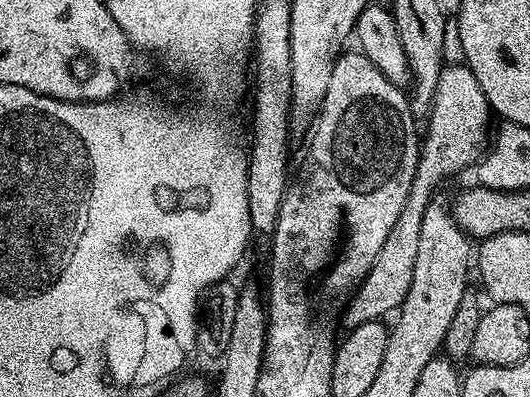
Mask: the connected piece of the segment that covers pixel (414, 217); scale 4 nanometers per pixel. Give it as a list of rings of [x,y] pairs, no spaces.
[[[446,64],[439,75],[439,83],[435,83],[435,99],[427,118],[429,130],[426,133],[424,130],[419,141],[417,174],[411,183],[407,203],[403,211],[399,211],[399,219],[395,219],[395,227],[391,227],[391,235],[387,235],[387,243],[383,243],[365,280],[357,286],[344,306],[346,330],[368,321],[388,318],[388,313],[393,315],[400,310],[407,299],[407,291],[411,291],[415,255],[419,255],[419,231],[423,227],[423,215],[436,194],[433,192],[440,187],[441,181],[464,169],[472,170],[484,157],[485,150],[491,144],[489,117],[491,118],[491,110],[487,95],[483,95],[483,87],[479,87],[479,79],[475,79],[468,65]]]

